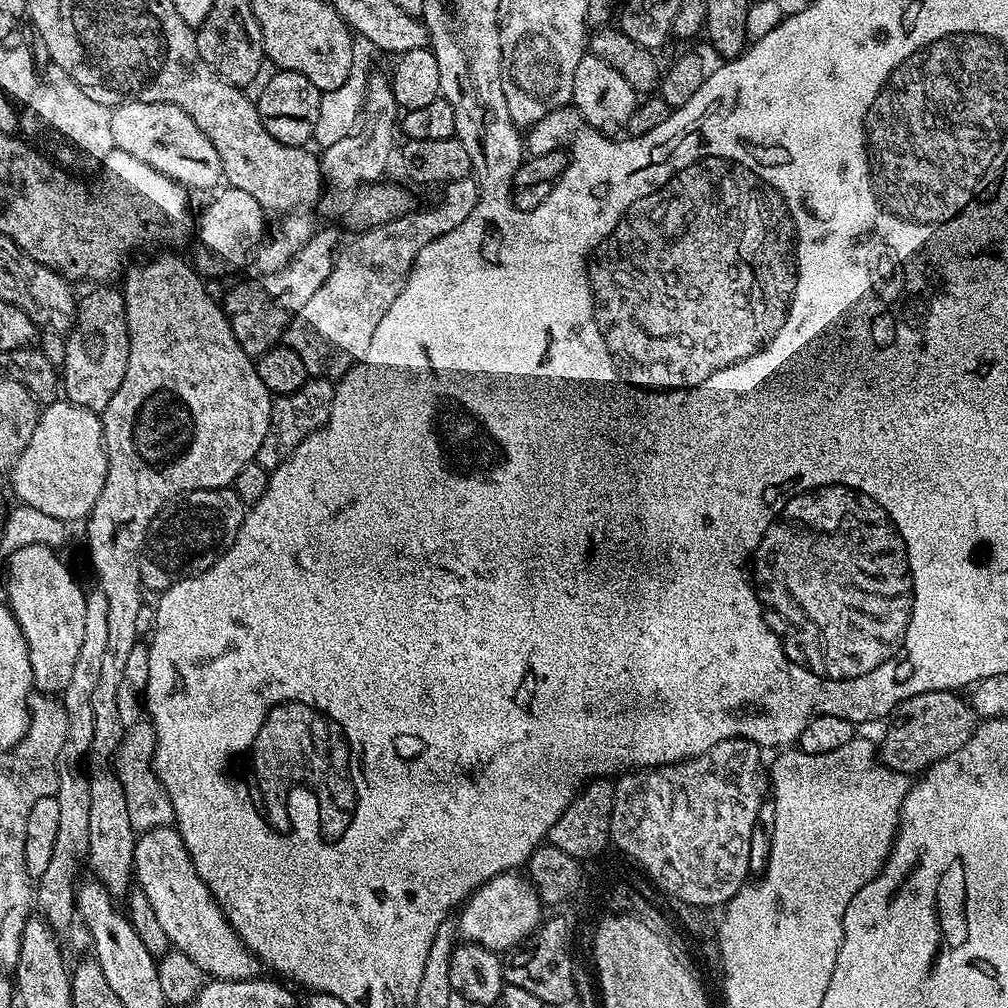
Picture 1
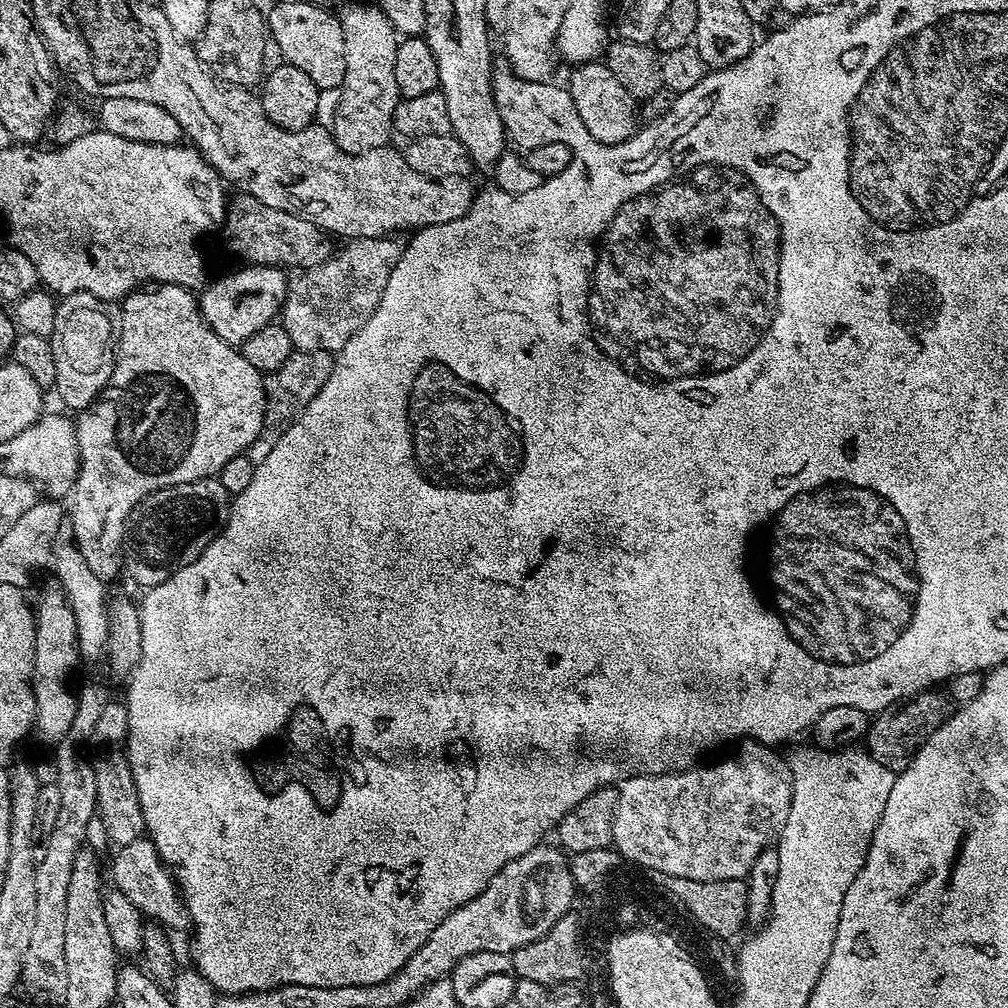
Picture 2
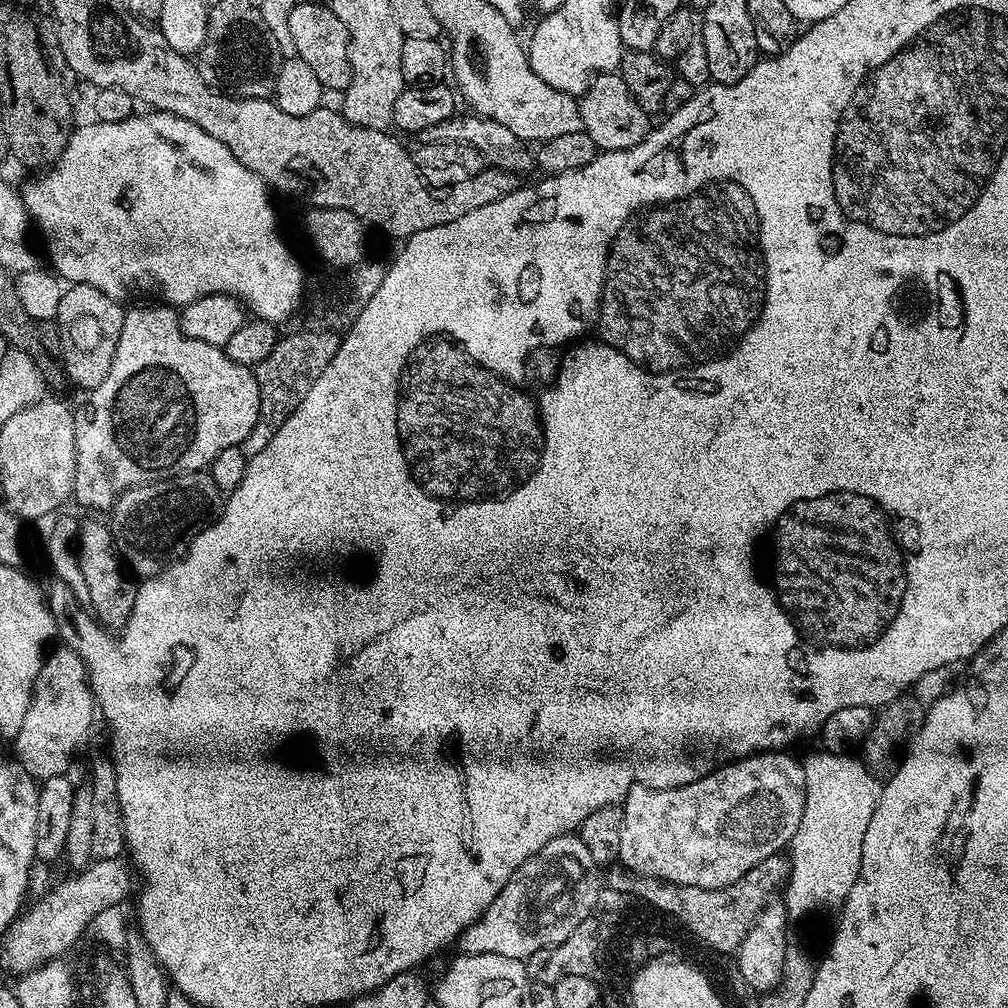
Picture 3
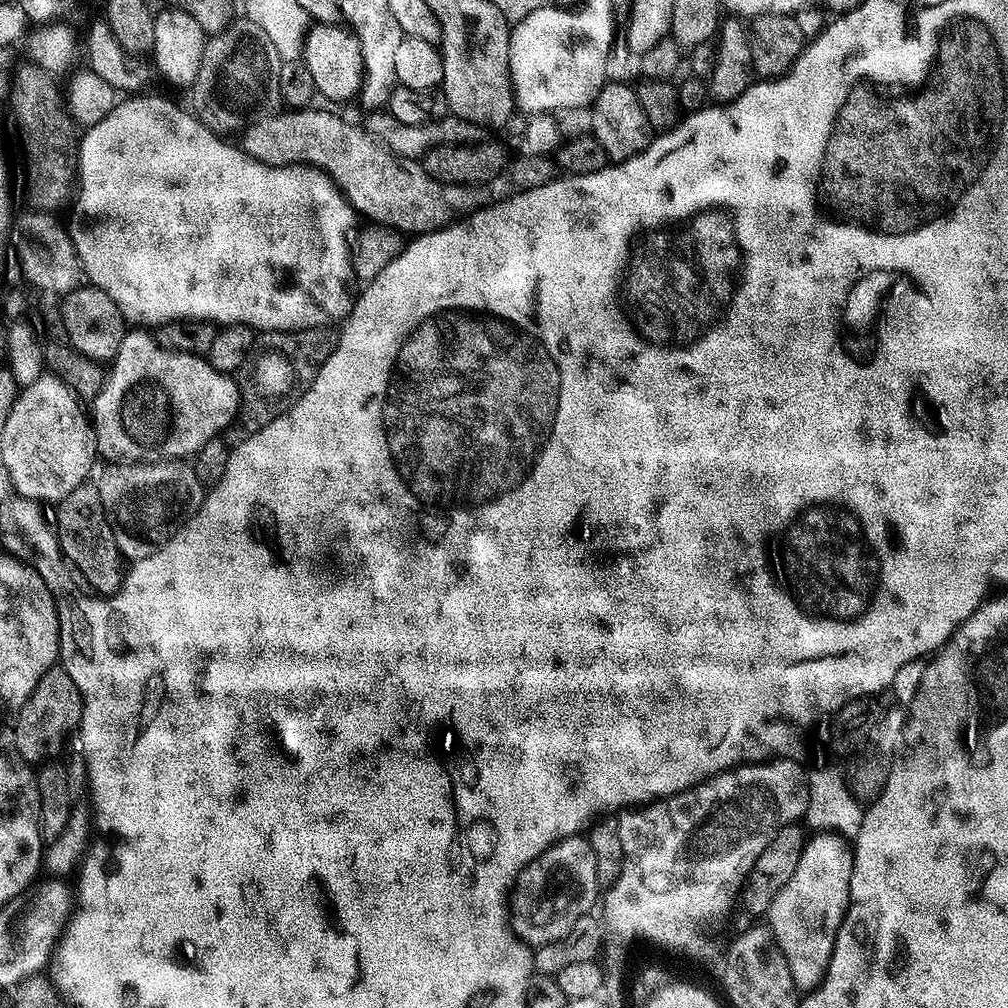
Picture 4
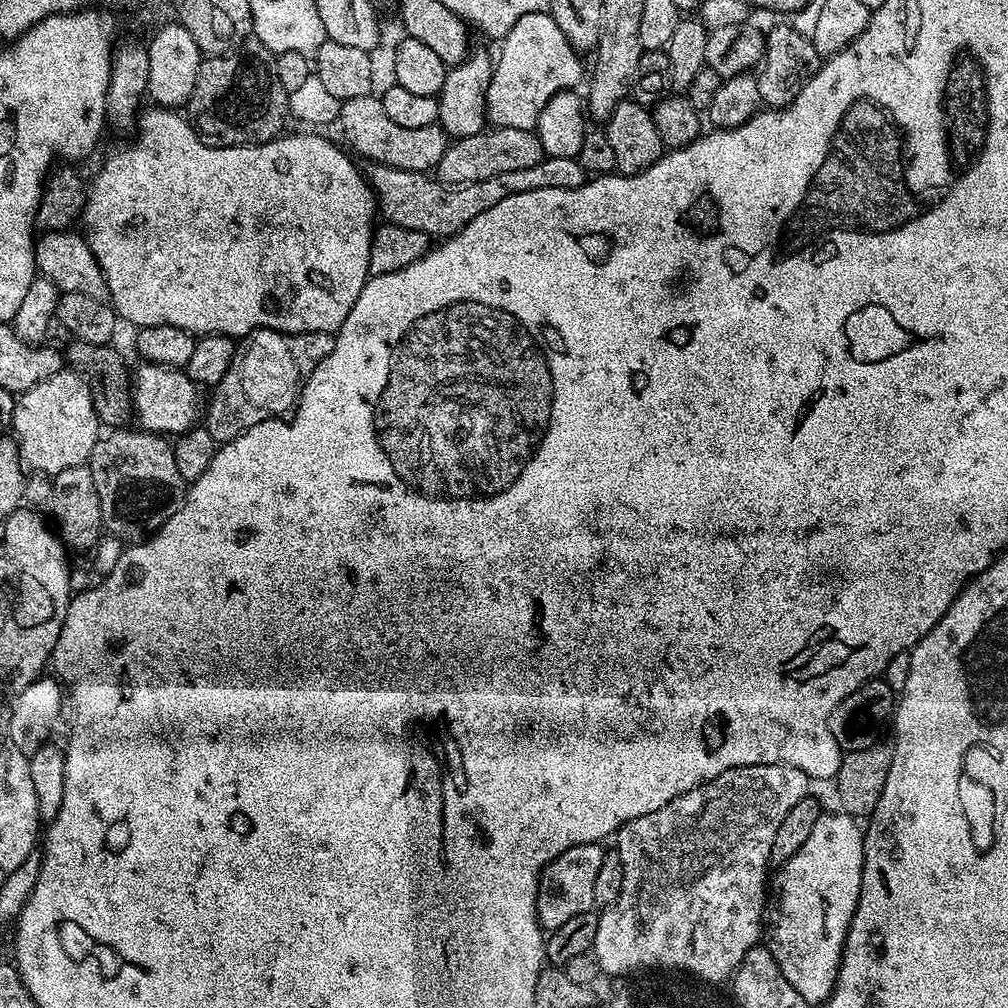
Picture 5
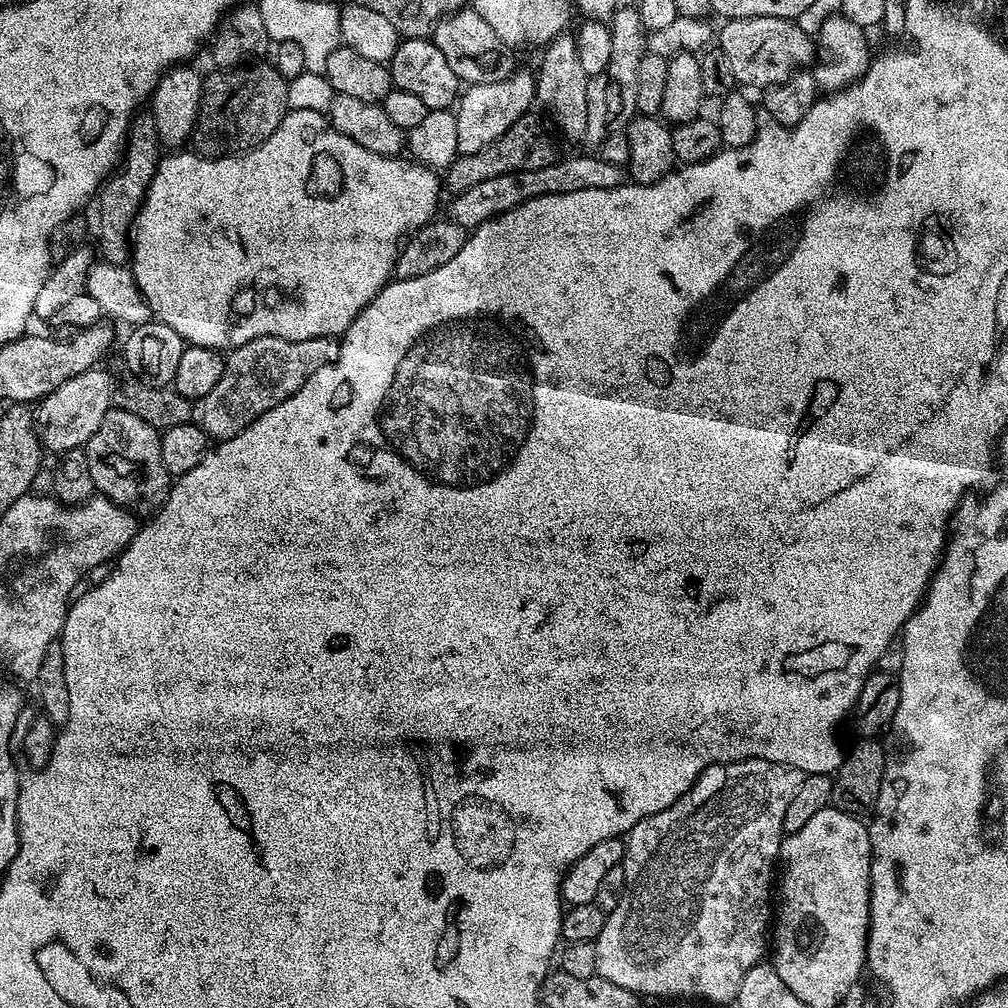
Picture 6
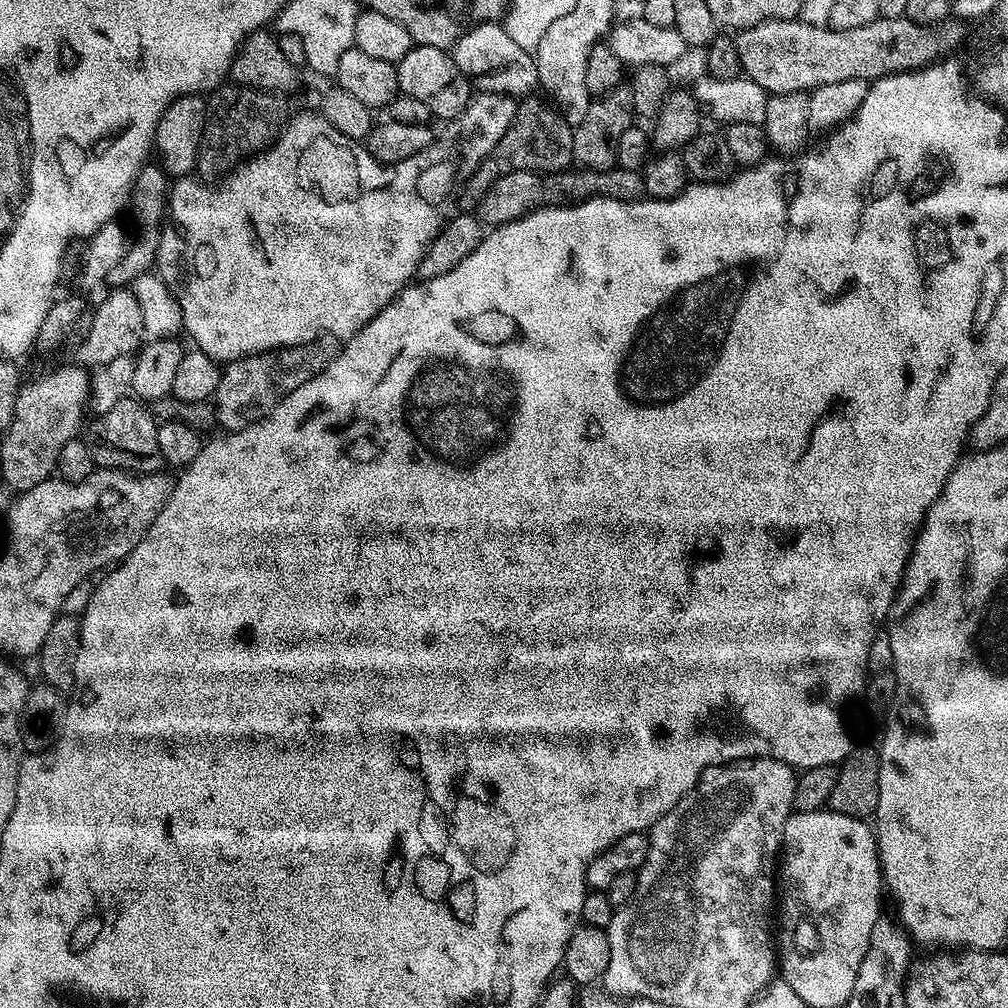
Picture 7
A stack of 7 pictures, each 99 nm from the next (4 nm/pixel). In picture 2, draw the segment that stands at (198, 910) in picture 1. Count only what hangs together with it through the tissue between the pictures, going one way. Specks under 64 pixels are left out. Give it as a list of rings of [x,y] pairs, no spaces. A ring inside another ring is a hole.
[[[141,838],[123,845],[112,862],[112,880],[114,888],[126,894],[142,916],[165,929],[188,928],[188,907],[184,905],[184,897],[176,887],[176,877],[170,871],[164,859],[151,840]]]

